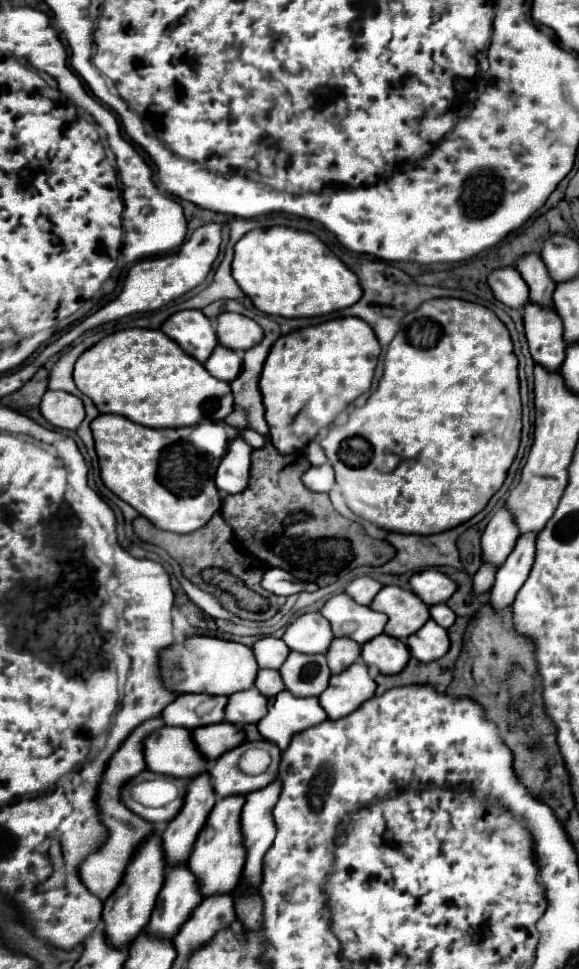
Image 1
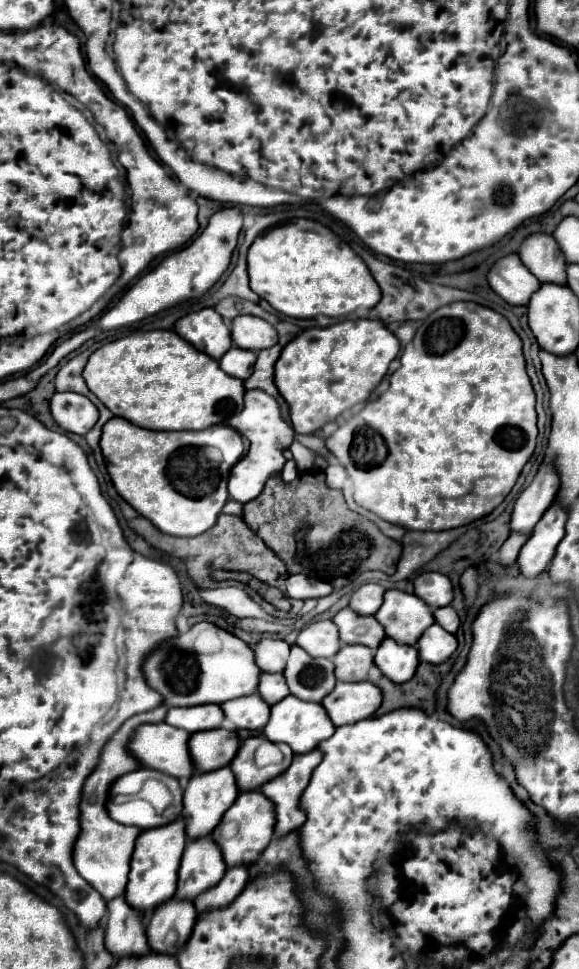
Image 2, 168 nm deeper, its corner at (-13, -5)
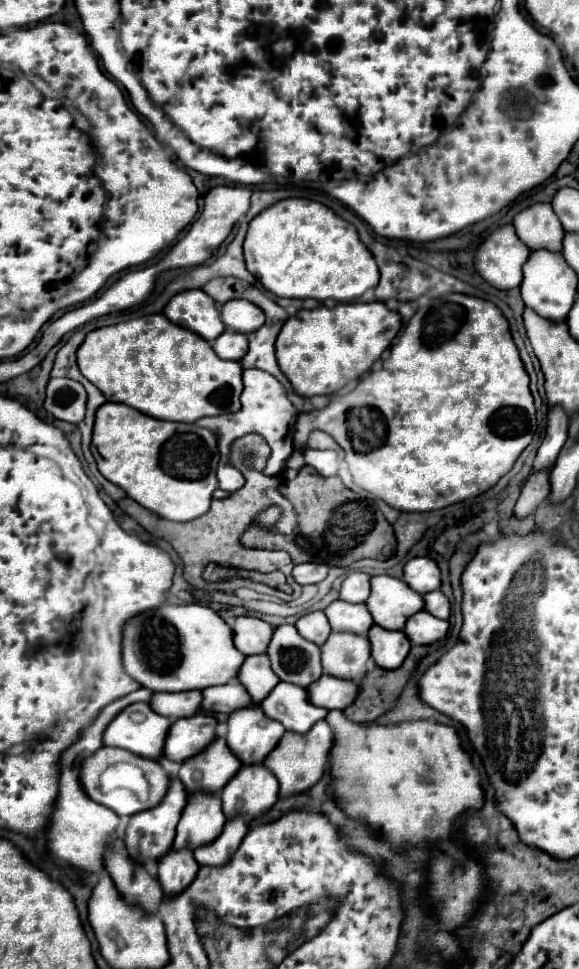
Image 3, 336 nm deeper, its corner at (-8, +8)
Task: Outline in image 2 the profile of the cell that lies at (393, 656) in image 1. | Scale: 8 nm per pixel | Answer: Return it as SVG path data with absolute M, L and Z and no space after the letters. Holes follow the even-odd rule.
M387 637L375 653L375 665L393 683L405 683L415 675L419 653L415 647L395 643L391 637Z

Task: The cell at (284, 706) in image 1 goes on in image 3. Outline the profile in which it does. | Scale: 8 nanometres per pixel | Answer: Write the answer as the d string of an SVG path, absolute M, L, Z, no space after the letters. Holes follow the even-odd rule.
M278 682L278 686L270 692L262 702L262 710L270 714L270 718L278 718L290 732L308 732L314 722L326 718L328 710L314 706L308 700L306 690L300 686L290 686L290 682Z

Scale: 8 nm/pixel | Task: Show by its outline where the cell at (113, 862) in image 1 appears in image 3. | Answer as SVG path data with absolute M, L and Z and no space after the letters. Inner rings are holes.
M138 688L114 702L110 702L108 706L104 706L98 716L92 720L92 724L88 728L84 728L84 732L80 734L80 738L68 748L64 750L62 758L60 758L60 774L58 774L58 798L54 802L54 812L50 816L50 824L44 832L44 838L46 838L46 844L50 848L50 852L58 858L64 858L68 860L72 866L78 866L78 868L84 868L92 874L100 874L102 870L102 854L106 850L106 842L112 842L114 838L114 828L118 826L118 816L108 810L106 806L102 804L96 804L94 800L90 800L80 782L78 782L78 774L80 774L80 762L84 758L88 758L96 748L102 746L102 734L106 730L106 726L112 722L112 718L126 706L134 704L134 702L150 702L150 696L152 692L146 690L146 688Z

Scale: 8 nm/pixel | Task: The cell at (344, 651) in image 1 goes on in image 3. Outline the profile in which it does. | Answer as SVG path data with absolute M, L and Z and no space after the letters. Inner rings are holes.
M332 632L320 646L324 674L358 682L366 674L370 642L366 636L352 632Z

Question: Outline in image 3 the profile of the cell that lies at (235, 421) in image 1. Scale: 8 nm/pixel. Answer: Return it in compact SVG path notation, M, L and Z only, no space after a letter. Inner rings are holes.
M244 370L244 390L242 390L242 410L236 414L222 414L222 416L204 416L200 420L196 420L198 426L214 432L216 440L218 440L218 450L220 450L220 464L218 464L218 486L222 490L226 490L228 494L240 490L244 486L244 476L240 474L240 470L236 470L234 466L230 466L228 462L228 452L230 452L230 444L250 432L256 432L260 436L266 438L266 442L272 448L272 456L268 460L268 466L264 470L264 474L276 476L286 468L288 458L294 452L294 420L296 420L298 410L294 408L294 404L288 400L284 386L268 372L264 370Z

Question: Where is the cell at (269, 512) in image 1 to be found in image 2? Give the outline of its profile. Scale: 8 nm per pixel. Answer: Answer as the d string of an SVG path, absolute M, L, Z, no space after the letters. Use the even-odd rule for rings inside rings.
M311 469L309 473L303 473L301 477L297 477L291 483L285 483L279 473L273 475L267 481L263 493L257 499L243 505L243 521L263 539L263 543L275 555L279 555L285 561L289 573L303 573L307 577L327 581L335 589L343 589L357 575L361 575L365 571L371 571L371 569L393 575L395 567L397 567L397 561L401 557L401 543L385 537L377 529L375 523L371 523L369 519L365 519L365 517L357 515L355 511L351 511L345 505L343 493L335 491L335 489L329 489L325 485L325 473L321 469L317 469L317 471Z

